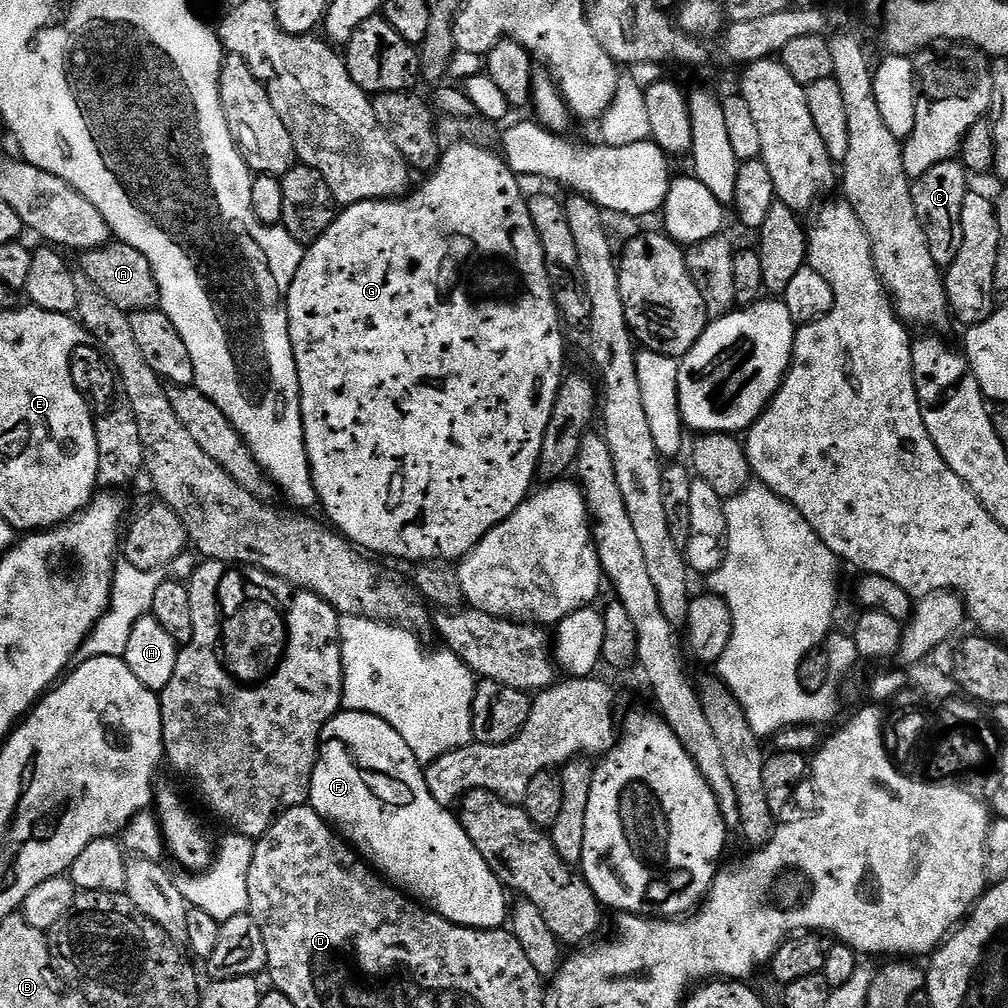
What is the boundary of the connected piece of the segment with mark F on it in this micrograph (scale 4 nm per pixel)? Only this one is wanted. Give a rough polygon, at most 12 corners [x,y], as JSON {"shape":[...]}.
{"shape":[[337,712],[310,807],[463,928],[504,885],[390,722]]}

